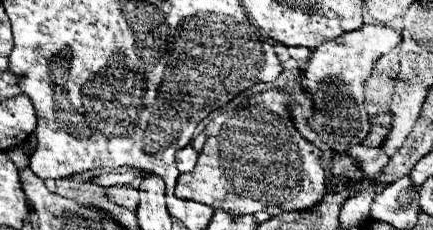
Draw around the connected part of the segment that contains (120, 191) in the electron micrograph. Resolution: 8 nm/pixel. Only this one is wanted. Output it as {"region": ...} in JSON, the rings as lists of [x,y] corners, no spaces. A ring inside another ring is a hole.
{"region":[[[131,185],[107,187],[107,193],[109,193],[109,197],[111,197],[113,203],[123,205],[123,207],[127,207],[127,209],[131,209],[131,211],[135,211],[137,205],[139,205],[139,191],[133,189]]]}

